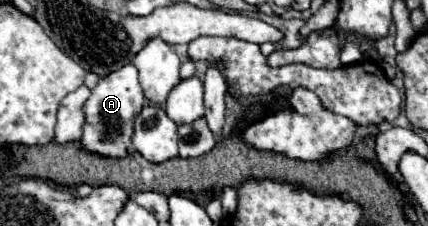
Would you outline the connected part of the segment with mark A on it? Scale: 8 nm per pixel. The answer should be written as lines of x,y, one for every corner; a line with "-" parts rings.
129,63
119,71
99,79
97,87
91,91
87,103
83,105
85,125
81,135
81,147
87,153
111,157
111,159
125,159
131,151
131,135
133,135
133,121
135,115
145,107
143,89
137,81
137,69

